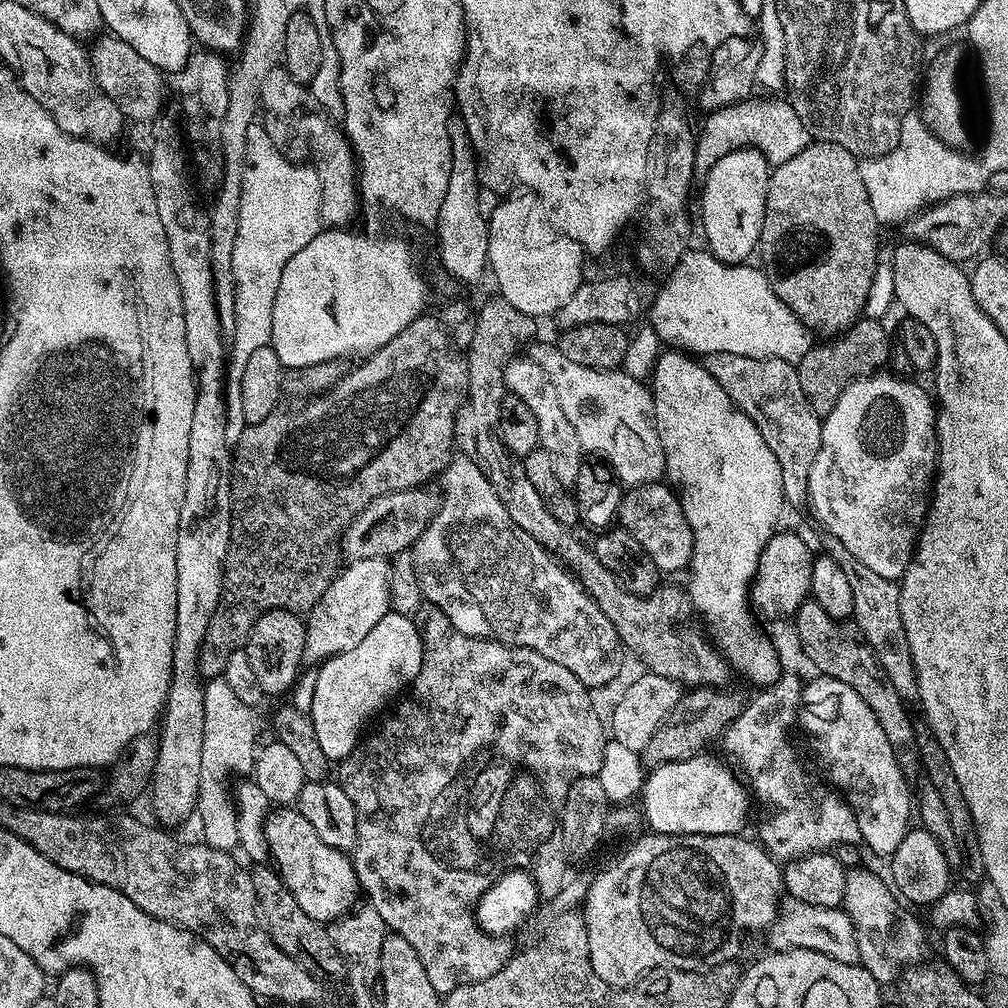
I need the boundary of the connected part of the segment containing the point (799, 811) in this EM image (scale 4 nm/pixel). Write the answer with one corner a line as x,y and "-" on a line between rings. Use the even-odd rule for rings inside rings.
781,675
745,703
722,737
731,767
746,781
755,803
757,800
768,811
768,817
760,824
759,843
780,862
797,860
811,852
827,852
838,844
861,843
858,818
851,804
835,787
811,776
788,741
788,731
798,724
801,691
802,680

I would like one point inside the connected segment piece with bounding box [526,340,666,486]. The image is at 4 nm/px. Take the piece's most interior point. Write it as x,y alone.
611,412

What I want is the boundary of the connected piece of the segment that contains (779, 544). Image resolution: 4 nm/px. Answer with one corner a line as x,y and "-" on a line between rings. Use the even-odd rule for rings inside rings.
777,531
770,542
766,542
760,555
756,577
752,579
750,589
751,607
768,620
780,620
783,616
795,617
796,611
804,600
809,599
812,590
810,574
813,559
814,554
800,538
790,531

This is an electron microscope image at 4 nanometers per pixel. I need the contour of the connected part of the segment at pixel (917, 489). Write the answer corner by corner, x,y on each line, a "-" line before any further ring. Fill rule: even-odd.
864,376
850,382
834,402
834,410
823,417
822,442
810,466
807,511
827,535
838,538
862,566
899,581
907,570
924,518
928,515
930,493
936,475
936,405
933,397
912,380
900,376

